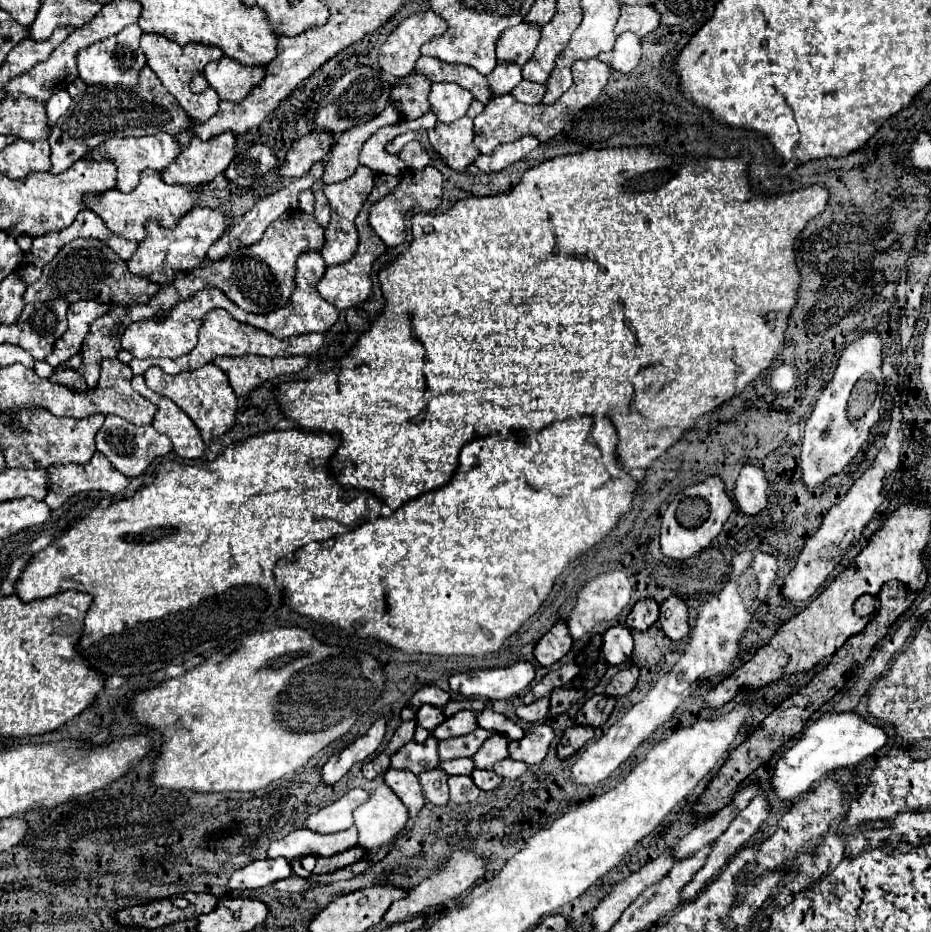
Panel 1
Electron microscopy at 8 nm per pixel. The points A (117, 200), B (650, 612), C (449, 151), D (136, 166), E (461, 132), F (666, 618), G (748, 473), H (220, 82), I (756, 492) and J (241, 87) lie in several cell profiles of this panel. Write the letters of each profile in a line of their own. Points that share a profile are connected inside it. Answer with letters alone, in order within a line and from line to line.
A
B
C E
D
F
G I
H J

